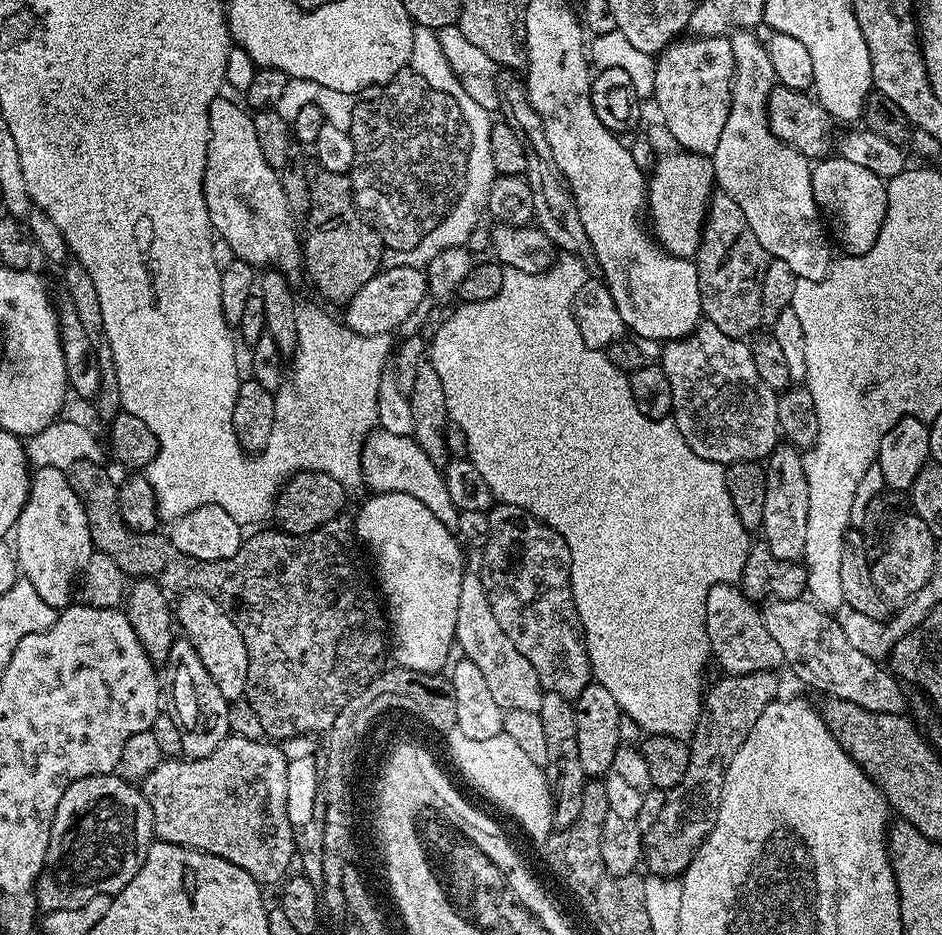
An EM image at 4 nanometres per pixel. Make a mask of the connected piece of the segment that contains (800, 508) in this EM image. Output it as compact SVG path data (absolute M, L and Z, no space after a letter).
M778 446L767 456L765 474L765 505L762 508L763 547L774 554L774 558L800 562L806 553L806 518L810 502L808 479L804 474L801 453L791 446Z

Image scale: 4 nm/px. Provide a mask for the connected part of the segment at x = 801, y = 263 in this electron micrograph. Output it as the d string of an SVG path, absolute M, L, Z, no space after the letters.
M736 30L730 36L736 71L732 74L732 103L728 105L728 117L720 128L720 137L710 156L714 180L719 191L742 206L742 214L746 214L750 230L754 230L769 257L787 262L790 270L794 270L801 280L820 280L832 269L834 244L816 205L812 185L813 165L809 157L802 155L794 146L784 144L768 124L768 96L777 85L776 75L774 66L770 66L764 43L756 34L752 30Z

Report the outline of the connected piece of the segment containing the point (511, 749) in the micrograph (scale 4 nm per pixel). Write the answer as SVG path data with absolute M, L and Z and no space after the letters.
M449 731L448 752L456 768L488 800L493 800L508 816L520 823L520 828L532 840L543 842L552 835L552 802L554 799L550 780L544 777L545 769L535 765L529 755L518 746L514 738L501 734L494 738L471 740L466 734Z

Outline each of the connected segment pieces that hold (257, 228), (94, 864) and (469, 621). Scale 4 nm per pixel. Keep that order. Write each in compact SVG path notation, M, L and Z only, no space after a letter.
M214 99L208 107L208 153L204 171L208 221L212 223L215 235L228 243L237 261L245 260L240 261L245 265L264 264L260 266L271 266L289 278L295 277L295 272L299 273L302 268L302 240L298 228L296 232L292 225L294 217L286 202L286 194L282 191L279 171L266 162L266 154L262 154L262 146L258 146L258 134L254 134L252 116L234 101L224 99Z
M115 774L87 776L74 781L66 794L62 794L62 802L58 802L58 810L50 826L48 853L40 879L36 882L39 907L49 908L49 913L55 914L61 908L82 906L95 896L117 896L131 882L134 874L138 874L152 843L154 829L150 802L135 783L123 780Z
M472 570L465 571L462 578L462 590L458 594L458 612L456 618L455 643L461 648L463 655L482 670L486 678L486 686L490 686L490 694L494 694L494 702L502 710L526 710L539 713L544 697L544 689L538 682L538 674L518 650L514 650L514 642L506 638L506 634L492 631L484 636L484 631L498 629L498 618L494 618L494 610L490 610L488 595L484 589L483 579Z

